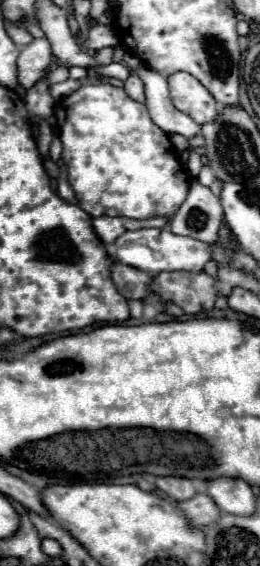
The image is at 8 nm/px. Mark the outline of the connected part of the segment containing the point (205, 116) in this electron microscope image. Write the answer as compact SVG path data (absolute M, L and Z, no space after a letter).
M174 72L168 78L168 84L170 84L170 98L172 98L174 106L180 112L188 114L194 122L204 124L204 122L212 122L212 118L216 118L218 104L214 100L214 96L192 74Z

